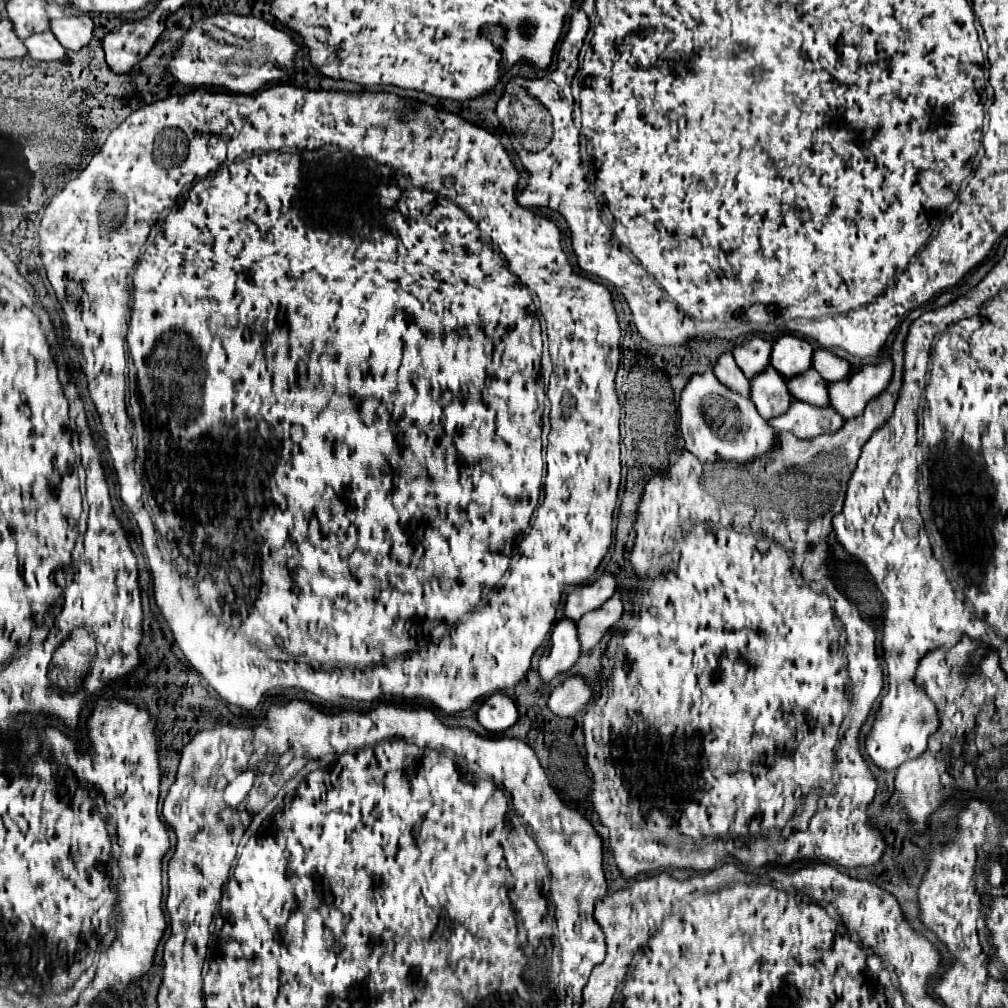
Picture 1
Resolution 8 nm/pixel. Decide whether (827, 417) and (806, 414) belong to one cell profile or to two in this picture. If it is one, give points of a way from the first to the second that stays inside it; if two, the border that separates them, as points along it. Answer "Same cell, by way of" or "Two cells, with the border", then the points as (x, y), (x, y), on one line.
Same cell, by way of (817, 415)

